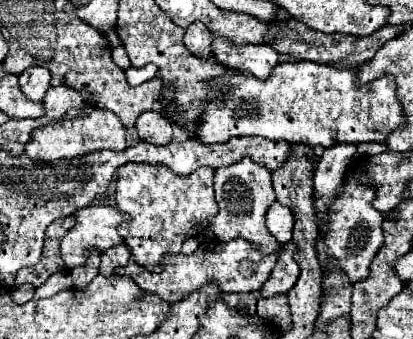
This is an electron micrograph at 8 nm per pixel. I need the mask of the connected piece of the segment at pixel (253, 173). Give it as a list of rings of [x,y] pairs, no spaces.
[[[244,158],[232,166],[218,168],[214,176],[214,190],[216,190],[216,202],[220,206],[216,218],[208,220],[208,230],[214,234],[218,242],[228,242],[236,238],[248,240],[254,248],[258,248],[262,254],[272,254],[280,248],[280,242],[268,232],[266,228],[266,212],[272,206],[274,188],[272,188],[272,174],[268,168]]]

